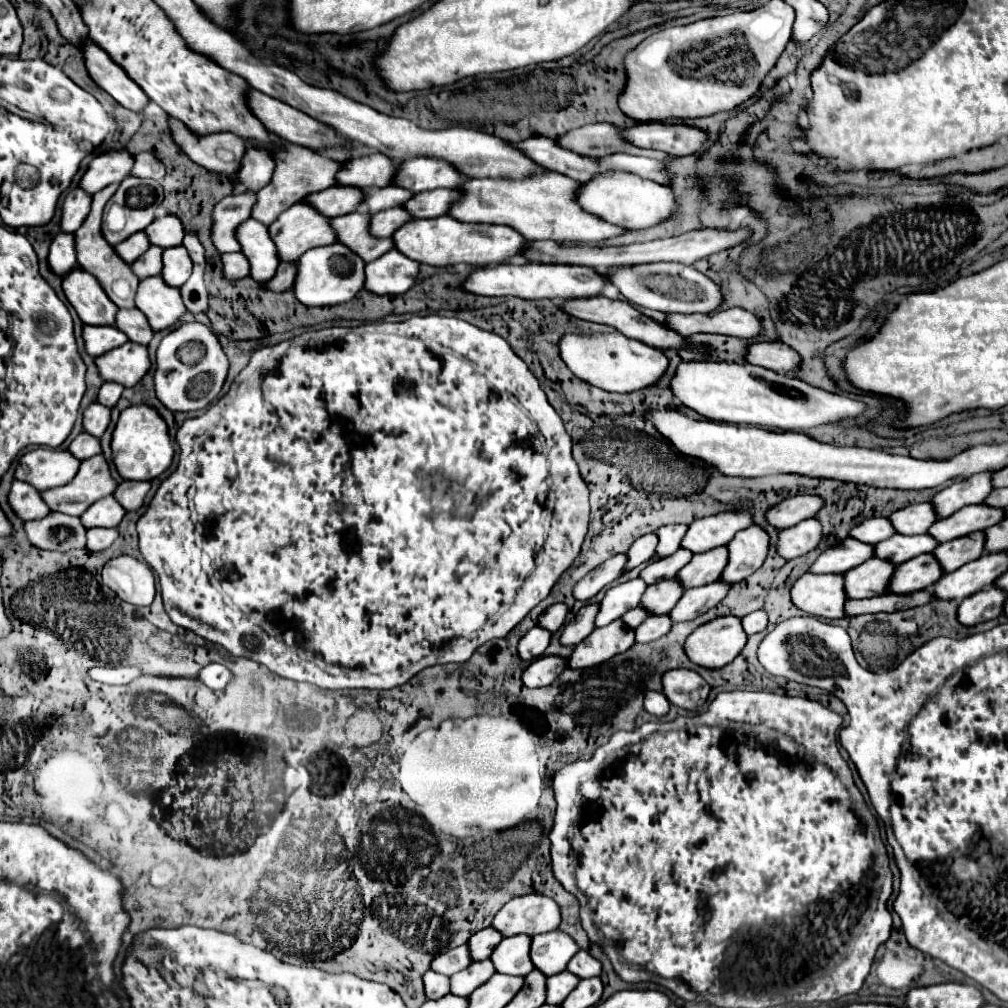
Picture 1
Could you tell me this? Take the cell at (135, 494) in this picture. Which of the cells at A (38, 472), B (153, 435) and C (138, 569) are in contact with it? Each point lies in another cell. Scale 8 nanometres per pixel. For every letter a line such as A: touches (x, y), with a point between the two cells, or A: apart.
A: apart
B: touches (137, 480)
C: apart

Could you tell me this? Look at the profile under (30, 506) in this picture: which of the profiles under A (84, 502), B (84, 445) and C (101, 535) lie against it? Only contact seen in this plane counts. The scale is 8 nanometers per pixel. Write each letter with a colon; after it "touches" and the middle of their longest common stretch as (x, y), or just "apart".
A: touches (44, 501)
B: apart
C: apart

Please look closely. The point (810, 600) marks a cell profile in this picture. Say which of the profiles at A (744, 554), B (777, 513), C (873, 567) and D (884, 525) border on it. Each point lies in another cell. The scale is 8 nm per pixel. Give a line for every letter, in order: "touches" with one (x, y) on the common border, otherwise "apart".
A: apart
B: apart
C: touches (844, 587)
D: apart

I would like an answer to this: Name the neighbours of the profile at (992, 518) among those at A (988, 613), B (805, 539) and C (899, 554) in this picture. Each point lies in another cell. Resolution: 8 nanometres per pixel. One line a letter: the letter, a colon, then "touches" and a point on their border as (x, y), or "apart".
A: apart
B: apart
C: touches (933, 537)

